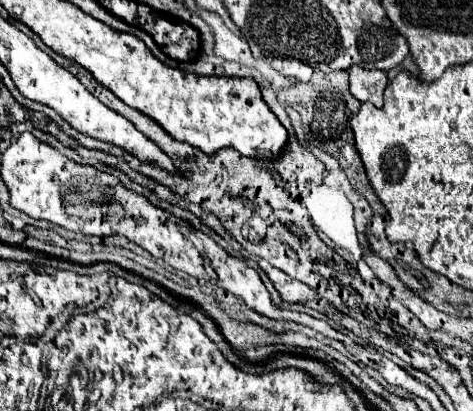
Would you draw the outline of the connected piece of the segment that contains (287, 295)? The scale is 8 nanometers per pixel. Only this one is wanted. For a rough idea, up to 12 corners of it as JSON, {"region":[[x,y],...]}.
{"region":[[264,259],[267,273],[283,301],[313,307],[315,291],[275,269]]}

